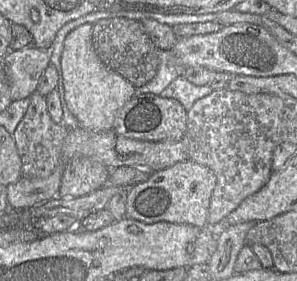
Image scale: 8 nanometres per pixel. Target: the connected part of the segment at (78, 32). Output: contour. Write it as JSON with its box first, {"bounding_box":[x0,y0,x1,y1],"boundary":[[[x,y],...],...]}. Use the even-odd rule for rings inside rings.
{"bounding_box":[61,24,142,131],"boundary":[[[83,24],[70,31],[61,56],[65,101],[79,126],[94,131],[113,129],[118,111],[132,98],[142,94],[142,88],[108,67],[98,56],[92,43],[93,25]]]}

